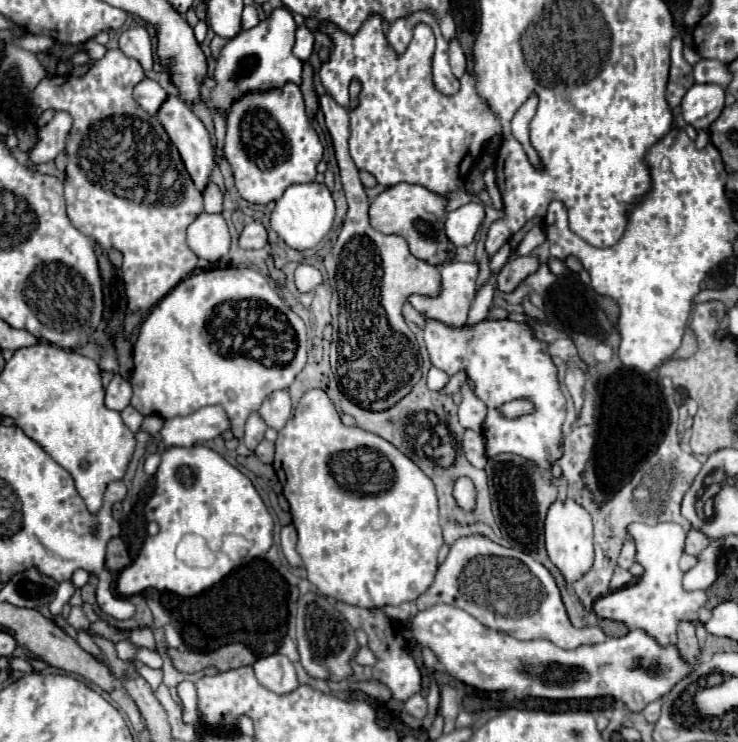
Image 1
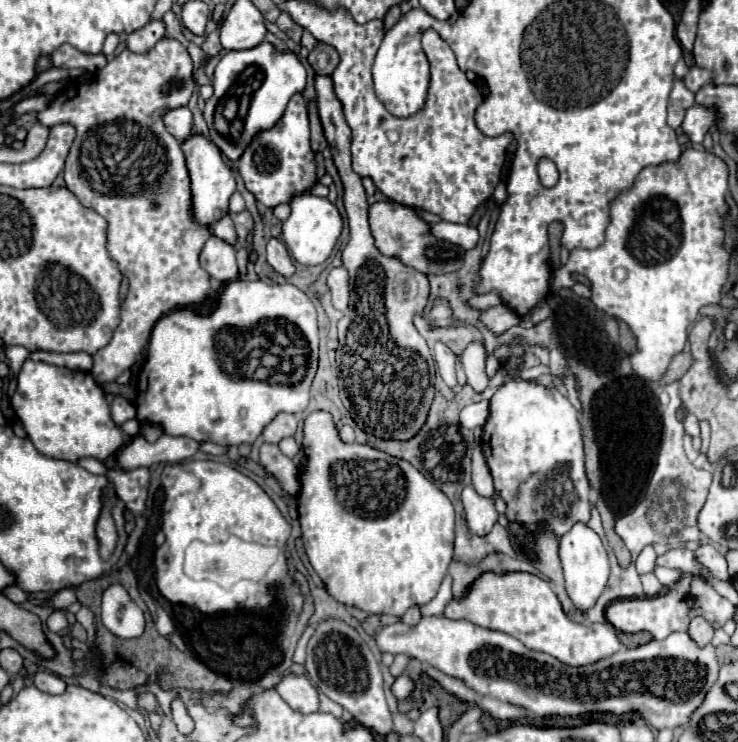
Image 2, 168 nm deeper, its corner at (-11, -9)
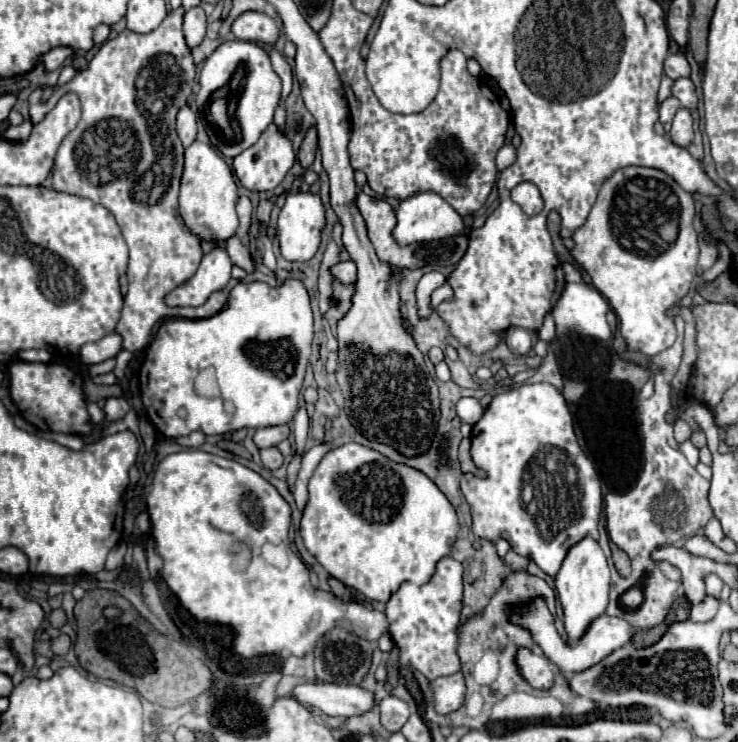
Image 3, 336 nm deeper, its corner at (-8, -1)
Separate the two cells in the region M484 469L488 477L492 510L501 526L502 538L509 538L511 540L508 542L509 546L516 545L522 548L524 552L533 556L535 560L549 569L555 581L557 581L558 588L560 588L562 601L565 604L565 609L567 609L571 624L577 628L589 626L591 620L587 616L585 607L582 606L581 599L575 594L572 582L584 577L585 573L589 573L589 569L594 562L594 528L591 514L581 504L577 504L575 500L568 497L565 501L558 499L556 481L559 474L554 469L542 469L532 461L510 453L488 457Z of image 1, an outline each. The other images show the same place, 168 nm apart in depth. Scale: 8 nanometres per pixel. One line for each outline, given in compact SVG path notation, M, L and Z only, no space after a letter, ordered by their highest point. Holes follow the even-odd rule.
M501 453L487 458L484 467L488 477L488 490L490 500L492 500L492 510L497 517L497 521L502 529L502 538L509 538L509 546L516 545L527 554L533 556L535 560L541 562L549 569L552 576L557 581L561 591L562 601L567 609L567 614L571 624L577 628L585 628L591 624L589 616L581 599L575 594L572 585L565 581L565 577L557 569L546 552L544 544L544 523L545 517L551 504L558 499L558 488L556 481L559 474L554 469L542 469L532 461L523 459L510 453Z
M566 497L565 501L555 499L548 508L544 523L544 544L551 563L557 566L561 575L569 585L584 577L594 562L593 520L591 514L577 504L575 500Z

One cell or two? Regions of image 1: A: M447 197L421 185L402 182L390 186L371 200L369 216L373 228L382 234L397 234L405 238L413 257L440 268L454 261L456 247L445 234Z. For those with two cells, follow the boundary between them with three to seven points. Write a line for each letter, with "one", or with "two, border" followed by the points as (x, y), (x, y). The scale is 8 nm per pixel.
A: one

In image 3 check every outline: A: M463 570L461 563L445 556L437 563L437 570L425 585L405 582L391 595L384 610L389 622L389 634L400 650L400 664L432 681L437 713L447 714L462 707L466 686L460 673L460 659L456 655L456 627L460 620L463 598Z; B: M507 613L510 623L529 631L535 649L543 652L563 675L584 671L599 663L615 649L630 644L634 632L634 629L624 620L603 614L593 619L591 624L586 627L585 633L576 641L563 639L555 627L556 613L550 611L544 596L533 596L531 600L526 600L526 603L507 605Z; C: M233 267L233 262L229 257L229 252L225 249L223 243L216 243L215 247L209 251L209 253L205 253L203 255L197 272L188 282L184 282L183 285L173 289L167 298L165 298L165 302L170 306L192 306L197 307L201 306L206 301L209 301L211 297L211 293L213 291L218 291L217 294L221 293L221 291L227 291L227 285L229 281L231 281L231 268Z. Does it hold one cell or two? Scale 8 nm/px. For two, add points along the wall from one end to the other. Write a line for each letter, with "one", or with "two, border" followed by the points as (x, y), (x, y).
A: two, border (459, 672), (438, 676), (432, 682)
B: one
C: one

